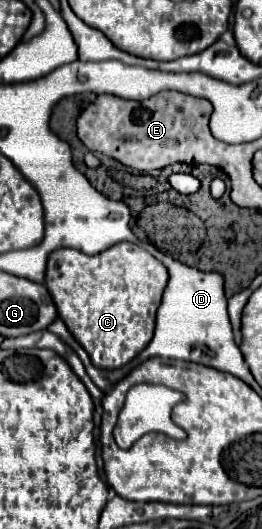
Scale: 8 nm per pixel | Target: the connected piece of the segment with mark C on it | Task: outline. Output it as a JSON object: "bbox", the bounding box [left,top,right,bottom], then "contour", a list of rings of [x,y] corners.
{"bbox":[45,243,169,369],"contour":[[[117,243],[99,255],[85,255],[77,249],[55,249],[47,261],[45,287],[55,299],[55,307],[71,335],[89,353],[91,361],[99,369],[117,369],[139,355],[153,337],[155,313],[161,303],[165,283],[169,279],[161,261],[149,255],[145,249],[133,243]]]}

